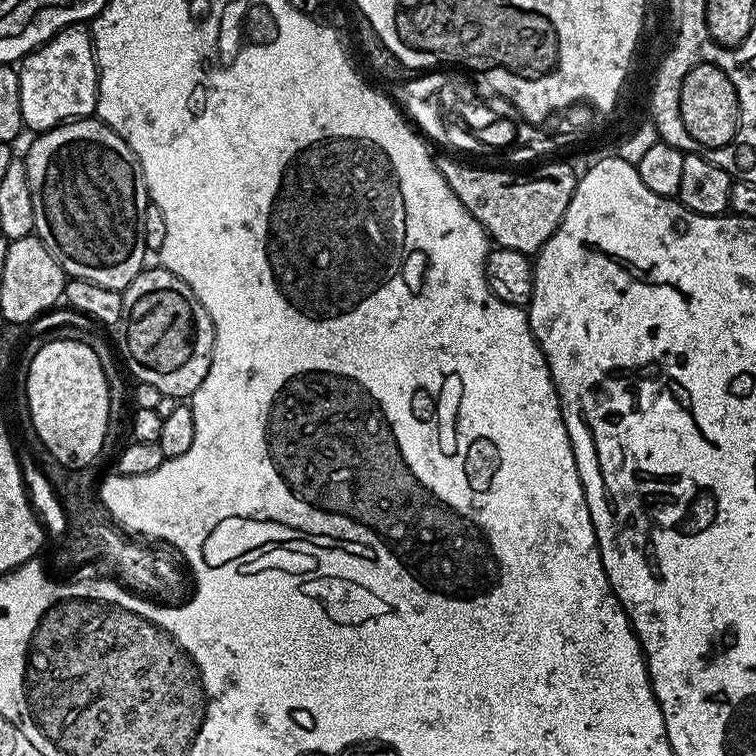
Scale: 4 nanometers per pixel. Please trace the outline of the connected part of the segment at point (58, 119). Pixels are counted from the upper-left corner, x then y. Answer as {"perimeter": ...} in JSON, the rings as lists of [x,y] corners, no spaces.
{"perimeter":[[[71,24],[70,26],[66,26],[61,32],[55,32],[53,36],[49,38],[49,40],[46,41],[45,44],[39,44],[37,48],[33,50],[33,52],[27,52],[24,55],[24,59],[19,61],[18,64],[18,71],[20,74],[20,105],[22,106],[22,122],[24,123],[24,128],[27,129],[27,131],[32,131],[32,134],[39,134],[42,132],[49,132],[51,128],[57,128],[60,124],[66,124],[70,120],[82,120],[88,117],[91,117],[93,113],[96,111],[96,100],[100,96],[100,70],[96,67],[96,48],[92,45],[92,34],[91,31],[87,27],[85,27],[84,24]]]}

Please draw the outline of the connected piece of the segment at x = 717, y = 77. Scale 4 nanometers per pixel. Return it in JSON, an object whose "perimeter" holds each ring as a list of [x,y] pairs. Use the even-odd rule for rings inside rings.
{"perimeter":[[[706,52],[706,60],[694,68],[682,82],[680,96],[680,114],[684,132],[692,142],[702,142],[702,146],[736,142],[738,140],[738,106],[736,106],[736,84],[734,80],[726,80],[722,74],[722,64],[718,58],[710,58]]]}

